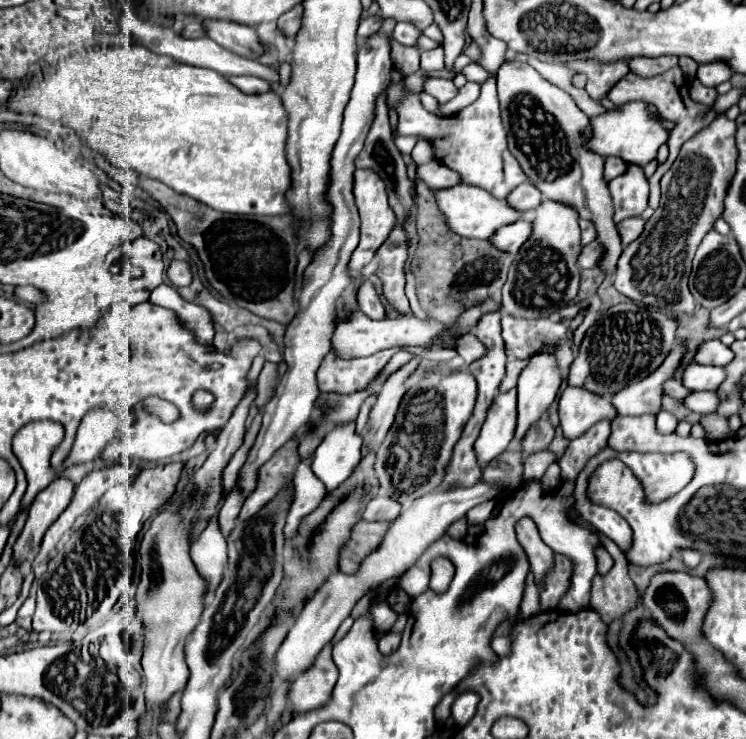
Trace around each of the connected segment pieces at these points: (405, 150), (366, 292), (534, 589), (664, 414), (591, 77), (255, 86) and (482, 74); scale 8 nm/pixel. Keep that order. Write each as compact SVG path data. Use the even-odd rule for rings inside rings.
M395 137L394 143L402 154L410 155L420 137Z
M364 279L362 287L358 289L356 299L358 299L358 309L362 313L366 313L368 317L372 317L372 319L382 319L384 317L384 305L378 301L378 295L376 295L376 291L370 285L368 279Z
M532 571L527 575L526 588L520 604L520 611L522 613L522 619L528 619L541 611L539 606L538 586L534 581Z
M660 411L660 413L658 413L658 417L656 417L656 427L658 427L660 433L664 433L664 435L674 433L674 431L676 431L676 425L678 425L678 419L676 419L672 413L668 413L668 411Z
M576 61L568 65L576 73L584 73L588 77L586 91L594 101L600 101L602 97L608 95L612 85L620 81L628 73L626 61L616 61L616 63L596 63L596 61Z
M230 77L230 83L244 93L264 93L270 91L270 83L258 77Z
M471 63L462 69L461 73L468 81L474 81L482 84L489 77L489 74L478 64Z

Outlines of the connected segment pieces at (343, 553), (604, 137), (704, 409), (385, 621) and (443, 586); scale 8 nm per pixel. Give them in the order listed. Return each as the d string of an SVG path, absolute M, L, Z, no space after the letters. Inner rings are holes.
M358 521L356 529L352 529L352 537L348 539L348 545L340 549L340 571L342 573L356 573L360 561L372 553L390 523L368 523L368 521Z
M632 101L622 105L618 111L608 111L592 119L592 139L588 141L588 147L600 153L602 157L616 155L622 157L626 163L638 163L644 167L650 159L656 157L660 145L666 139L668 139L668 131L648 115L646 103Z
M700 391L700 393L690 393L682 405L688 411L696 411L696 413L712 413L718 405L718 395L714 391Z
M380 603L372 609L374 627L379 629L383 634L388 633L395 621L398 618L398 615L387 605Z
M438 557L436 561L432 561L432 579L430 579L430 589L436 593L442 593L448 589L450 581L454 577L454 565L452 561Z

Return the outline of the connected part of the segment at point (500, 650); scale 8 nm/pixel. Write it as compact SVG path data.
M492 637L492 651L496 653L496 655L508 655L508 651L510 651L510 643L508 643L510 639L508 637Z

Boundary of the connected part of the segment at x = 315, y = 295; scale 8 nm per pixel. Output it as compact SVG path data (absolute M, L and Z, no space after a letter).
M382 19L380 33L374 33L372 39L366 39L360 45L358 51L358 71L356 71L356 83L350 95L350 101L344 111L344 123L342 123L342 135L334 147L332 153L332 169L330 169L330 189L328 189L328 201L334 207L332 213L332 239L324 249L320 249L312 263L304 271L304 285L298 295L298 313L292 319L292 323L286 327L284 335L284 361L288 363L288 371L284 373L280 385L276 387L274 397L264 407L264 421L260 427L260 433L248 451L246 463L242 465L238 473L240 481L240 493L244 493L244 499L248 499L248 493L256 489L256 469L264 465L286 441L294 437L294 433L310 419L310 411L314 407L316 397L320 395L316 385L316 369L320 367L320 361L330 351L330 337L334 331L334 313L340 303L344 287L350 283L350 275L346 273L346 265L350 261L352 251L358 245L358 211L352 197L352 173L354 173L354 159L362 149L364 137L368 133L368 127L374 119L374 99L378 93L382 93L390 83L390 39L392 29L396 21Z

